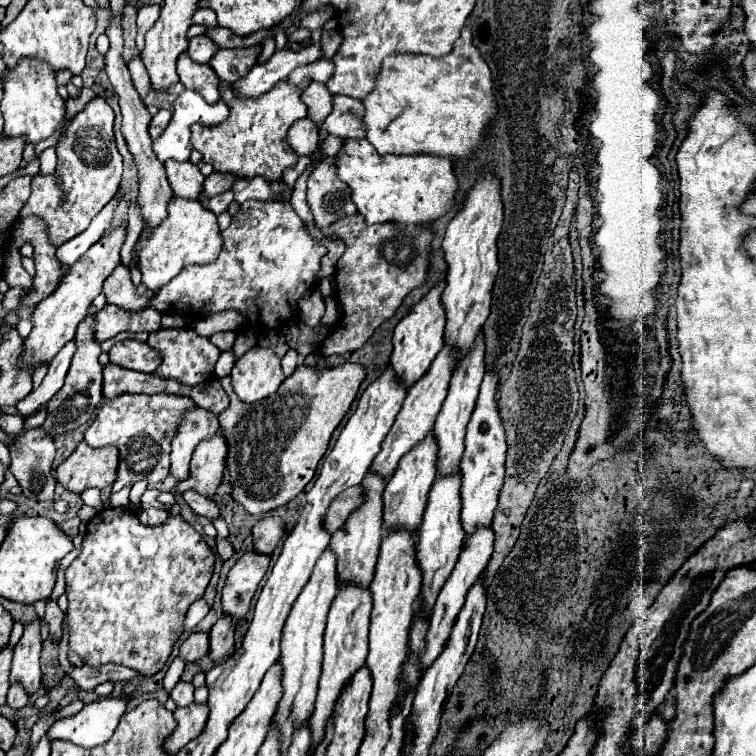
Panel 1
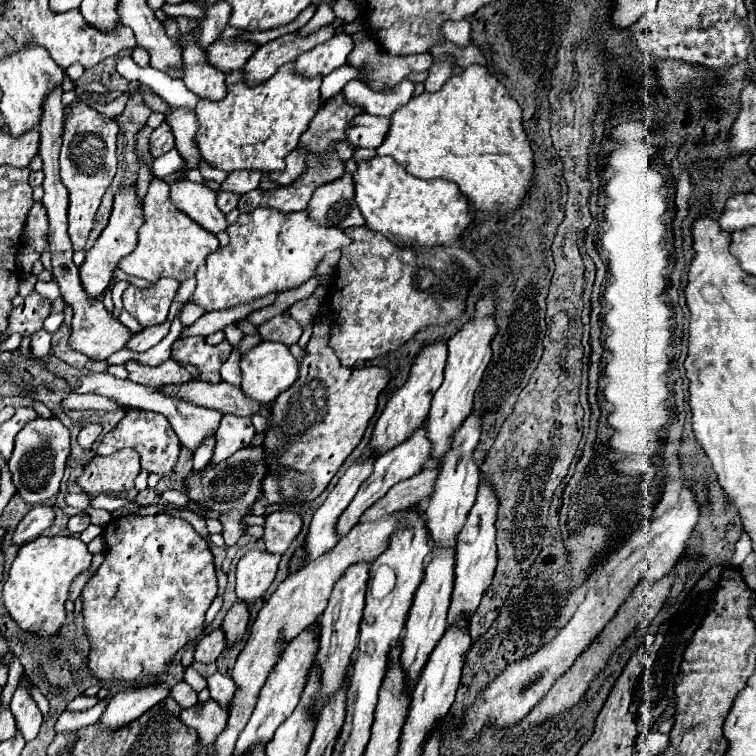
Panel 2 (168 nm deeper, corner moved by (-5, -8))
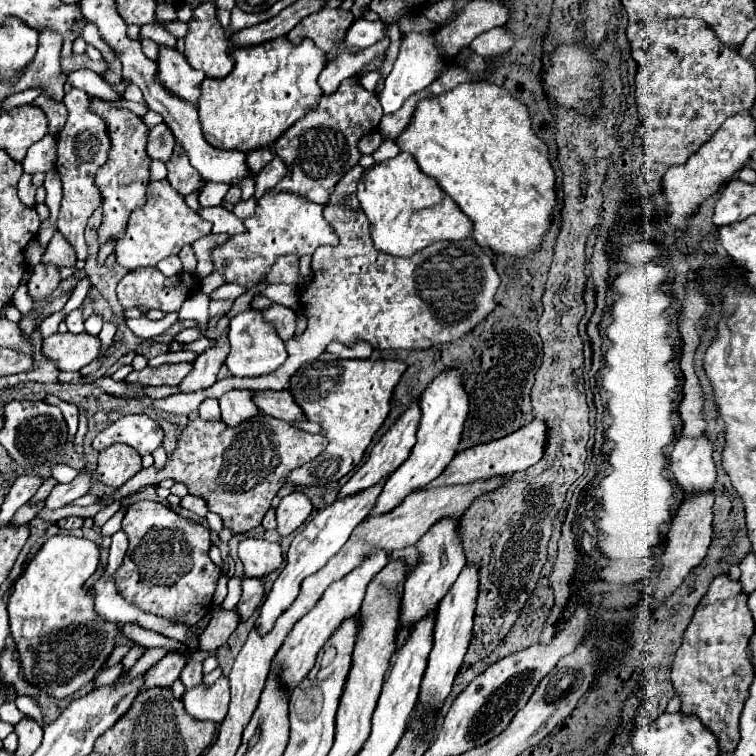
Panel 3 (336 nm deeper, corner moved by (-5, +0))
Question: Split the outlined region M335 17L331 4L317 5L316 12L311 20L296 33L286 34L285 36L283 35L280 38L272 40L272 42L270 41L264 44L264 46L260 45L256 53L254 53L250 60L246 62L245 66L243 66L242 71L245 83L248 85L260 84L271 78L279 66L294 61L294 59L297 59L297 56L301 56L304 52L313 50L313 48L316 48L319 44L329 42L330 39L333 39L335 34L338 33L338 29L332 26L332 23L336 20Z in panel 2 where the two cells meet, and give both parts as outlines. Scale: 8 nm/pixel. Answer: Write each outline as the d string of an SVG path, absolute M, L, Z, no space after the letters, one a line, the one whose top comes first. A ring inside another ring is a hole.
M331 4L317 5L316 12L311 20L296 33L300 34L300 36L308 36L308 34L316 32L316 30L320 30L320 28L322 28L322 26L326 26L326 24L332 24L336 20L335 17L333 6Z
M326 24L308 36L300 36L297 33L286 34L264 46L260 45L256 53L243 66L245 83L260 84L271 78L279 66L294 61L297 56L313 50L319 44L329 42L338 33L338 29L332 25Z

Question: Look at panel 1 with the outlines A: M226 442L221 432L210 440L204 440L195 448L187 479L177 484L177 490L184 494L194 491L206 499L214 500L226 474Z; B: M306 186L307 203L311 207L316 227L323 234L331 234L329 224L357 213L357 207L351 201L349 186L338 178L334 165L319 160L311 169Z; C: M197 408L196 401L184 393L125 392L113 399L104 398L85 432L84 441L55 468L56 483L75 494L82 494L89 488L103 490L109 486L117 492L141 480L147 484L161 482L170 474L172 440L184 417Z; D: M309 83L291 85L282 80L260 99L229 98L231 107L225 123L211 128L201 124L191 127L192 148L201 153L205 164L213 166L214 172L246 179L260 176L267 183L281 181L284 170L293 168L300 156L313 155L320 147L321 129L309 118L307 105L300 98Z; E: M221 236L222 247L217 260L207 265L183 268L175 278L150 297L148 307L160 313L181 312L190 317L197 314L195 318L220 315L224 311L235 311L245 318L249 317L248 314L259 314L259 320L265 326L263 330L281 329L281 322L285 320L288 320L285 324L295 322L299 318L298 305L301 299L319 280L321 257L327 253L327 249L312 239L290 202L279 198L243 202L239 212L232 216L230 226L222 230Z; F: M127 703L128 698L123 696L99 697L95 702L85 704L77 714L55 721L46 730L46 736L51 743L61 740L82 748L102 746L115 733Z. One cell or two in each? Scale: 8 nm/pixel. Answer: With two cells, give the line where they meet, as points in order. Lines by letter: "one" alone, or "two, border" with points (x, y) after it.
A: one
B: one
C: two, border (84, 440), (91, 447), (112, 445), (118, 452), (117, 469), (112, 485)
D: two, border (307, 115), (297, 119), (288, 128), (286, 134), (286, 141), (299, 156)
E: one
F: one

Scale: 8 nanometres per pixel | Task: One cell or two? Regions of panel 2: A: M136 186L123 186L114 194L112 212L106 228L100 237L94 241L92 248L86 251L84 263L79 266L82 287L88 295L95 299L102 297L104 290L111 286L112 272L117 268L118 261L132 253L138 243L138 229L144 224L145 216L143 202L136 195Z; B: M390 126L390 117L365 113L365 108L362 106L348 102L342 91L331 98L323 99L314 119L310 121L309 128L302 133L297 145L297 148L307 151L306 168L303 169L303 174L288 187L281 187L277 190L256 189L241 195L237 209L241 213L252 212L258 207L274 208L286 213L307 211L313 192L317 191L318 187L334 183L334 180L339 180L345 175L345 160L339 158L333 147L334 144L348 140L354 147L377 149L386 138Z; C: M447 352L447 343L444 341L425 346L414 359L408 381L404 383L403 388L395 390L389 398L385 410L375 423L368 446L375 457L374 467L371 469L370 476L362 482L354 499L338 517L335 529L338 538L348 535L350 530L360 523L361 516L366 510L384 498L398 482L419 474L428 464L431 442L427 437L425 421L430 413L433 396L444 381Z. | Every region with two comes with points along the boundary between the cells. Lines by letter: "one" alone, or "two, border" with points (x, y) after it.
A: one
B: two, border (364, 113), (358, 114), (349, 124), (346, 131), (347, 139)
C: two, border (424, 425), (420, 426), (404, 442), (399, 443), (375, 459)

